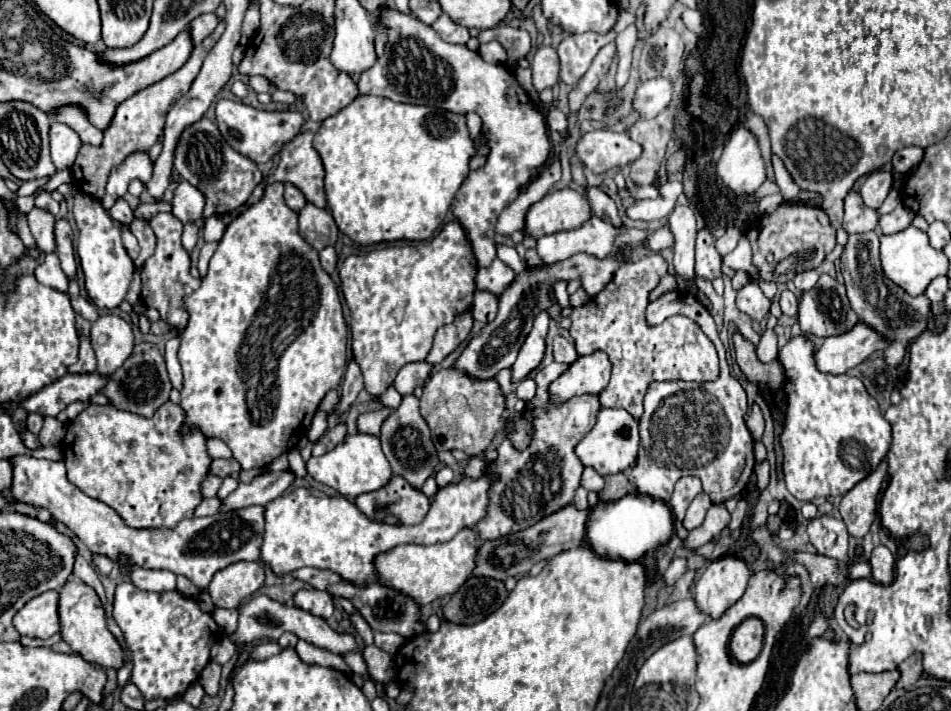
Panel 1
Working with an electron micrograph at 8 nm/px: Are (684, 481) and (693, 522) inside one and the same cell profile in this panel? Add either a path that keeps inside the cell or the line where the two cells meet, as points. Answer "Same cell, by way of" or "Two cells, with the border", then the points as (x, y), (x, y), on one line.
Two cells, with the border (682, 522), (684, 520), (687, 508), (695, 499), (695, 496), (698, 496), (702, 491)

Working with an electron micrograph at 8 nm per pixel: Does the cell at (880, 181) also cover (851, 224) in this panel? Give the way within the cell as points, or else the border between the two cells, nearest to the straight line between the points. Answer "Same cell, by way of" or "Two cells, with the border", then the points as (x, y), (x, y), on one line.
Two cells, with the border (857, 189), (858, 193), (861, 195), (861, 198), (863, 199), (863, 202), (869, 208), (873, 208), (873, 210), (878, 211)

